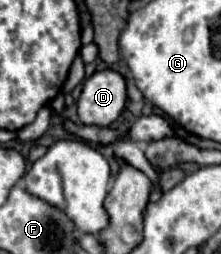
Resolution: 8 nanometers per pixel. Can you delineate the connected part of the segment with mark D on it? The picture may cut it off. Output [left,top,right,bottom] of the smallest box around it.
[78,69,126,127]

